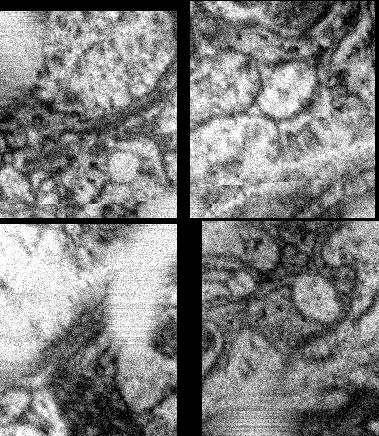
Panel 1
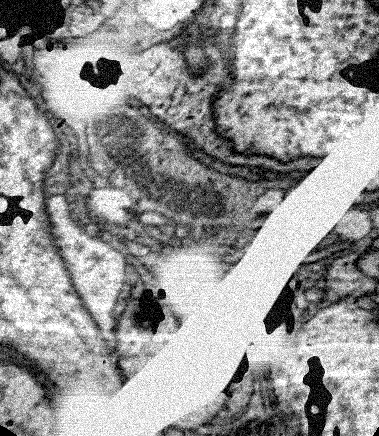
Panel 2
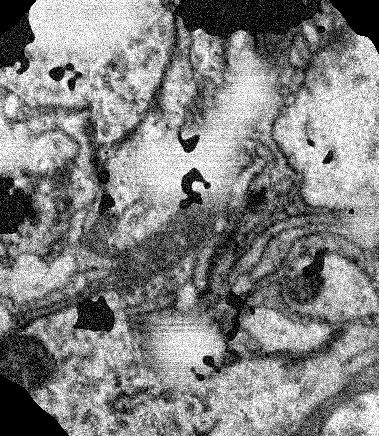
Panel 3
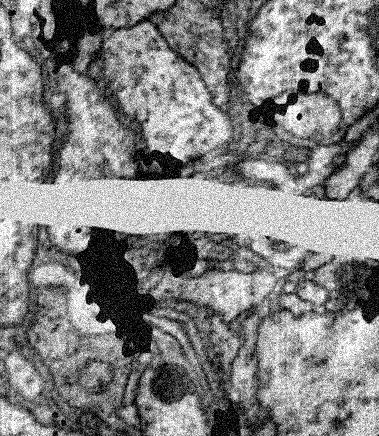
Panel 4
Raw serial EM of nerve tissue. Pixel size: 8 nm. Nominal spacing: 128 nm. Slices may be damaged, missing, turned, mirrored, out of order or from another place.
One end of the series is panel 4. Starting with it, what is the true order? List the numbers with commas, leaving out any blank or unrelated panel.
4, 1, 3, 2

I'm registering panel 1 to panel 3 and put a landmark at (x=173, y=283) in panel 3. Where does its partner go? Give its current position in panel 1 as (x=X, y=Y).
(x=279, y=230)

